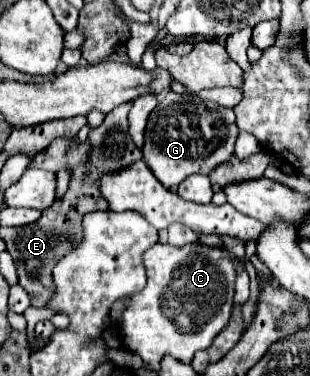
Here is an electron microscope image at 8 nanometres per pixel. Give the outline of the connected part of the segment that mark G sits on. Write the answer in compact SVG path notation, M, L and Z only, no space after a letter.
M167 92L147 118L143 162L153 170L165 188L175 188L191 174L209 174L215 166L227 162L237 140L237 124L231 108L205 102L197 96Z

